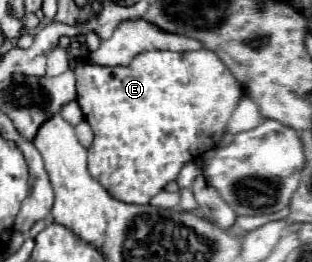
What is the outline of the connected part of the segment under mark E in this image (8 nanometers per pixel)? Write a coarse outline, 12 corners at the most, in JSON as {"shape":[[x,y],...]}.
{"shape":[[211,50],[77,70],[89,174],[127,204],[215,148],[243,86]]}

